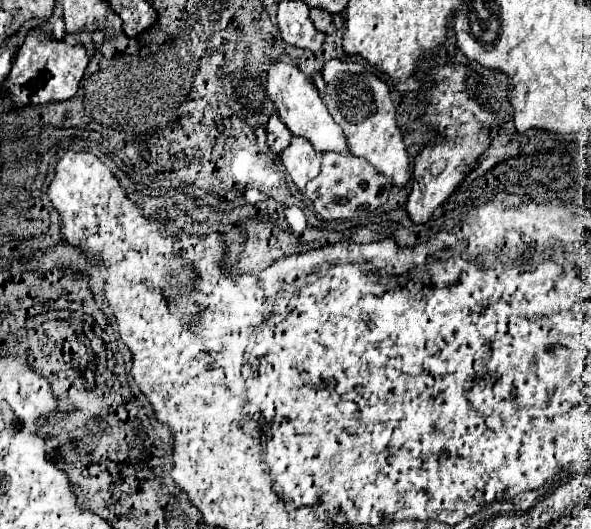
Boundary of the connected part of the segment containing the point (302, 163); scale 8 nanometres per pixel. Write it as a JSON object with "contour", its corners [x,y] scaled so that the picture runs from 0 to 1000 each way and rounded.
{"contour":[[[496,257],[492,276],[486,276],[486,284],[479,284],[472,299],[506,359],[513,359],[516,348],[540,329],[543,302],[536,295],[536,284],[519,268],[519,261]]]}

